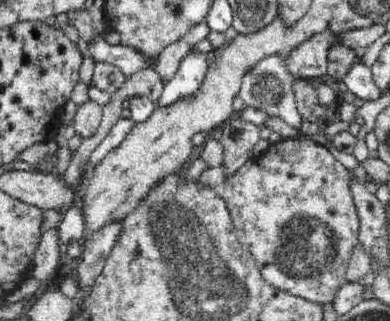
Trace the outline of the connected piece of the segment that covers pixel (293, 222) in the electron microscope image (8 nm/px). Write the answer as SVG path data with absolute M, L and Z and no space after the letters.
M275 138L264 153L247 161L217 189L229 209L238 241L253 255L269 284L324 305L332 302L340 286L347 282L343 270L359 240L359 219L349 190L350 174L331 152L315 142Z

